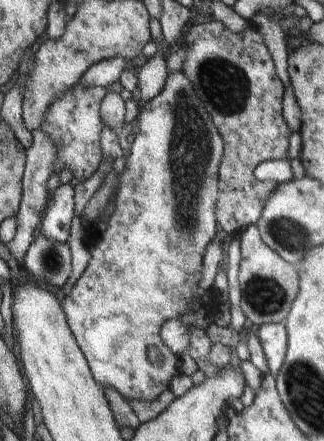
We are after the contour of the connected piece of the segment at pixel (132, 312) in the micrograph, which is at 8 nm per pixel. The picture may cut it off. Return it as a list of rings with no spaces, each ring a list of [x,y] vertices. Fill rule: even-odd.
[[[170,72],[168,78],[166,78],[166,84],[162,88],[162,92],[152,98],[150,102],[146,102],[142,106],[142,110],[138,112],[136,116],[136,122],[134,122],[134,142],[132,142],[132,152],[128,156],[128,160],[124,160],[120,164],[120,172],[118,172],[118,188],[112,192],[112,210],[106,214],[106,230],[100,230],[98,238],[94,240],[94,244],[88,246],[88,252],[90,252],[90,262],[88,266],[84,268],[82,276],[76,280],[74,288],[70,288],[70,294],[62,300],[62,310],[64,310],[64,316],[66,316],[66,324],[68,328],[72,330],[72,336],[76,340],[76,344],[80,346],[86,362],[88,362],[88,368],[94,376],[94,380],[100,384],[100,388],[114,388],[116,392],[120,392],[120,396],[124,396],[128,402],[154,402],[156,398],[160,398],[160,394],[168,388],[172,388],[168,382],[174,374],[178,374],[178,368],[176,368],[176,354],[166,346],[166,342],[160,338],[160,328],[166,320],[178,320],[178,316],[182,314],[188,314],[190,306],[198,300],[194,296],[196,288],[198,288],[198,282],[202,278],[202,256],[204,256],[204,248],[206,244],[212,242],[212,238],[216,234],[220,234],[218,230],[218,222],[216,222],[216,202],[218,202],[218,168],[220,168],[220,160],[222,160],[222,154],[224,154],[224,142],[216,130],[216,126],[212,124],[210,120],[210,114],[206,114],[202,102],[198,100],[194,88],[192,88],[192,82],[184,76],[184,72]],[[148,348],[158,348],[160,354],[162,354],[162,364],[156,368],[148,362],[146,358],[146,352]]]

